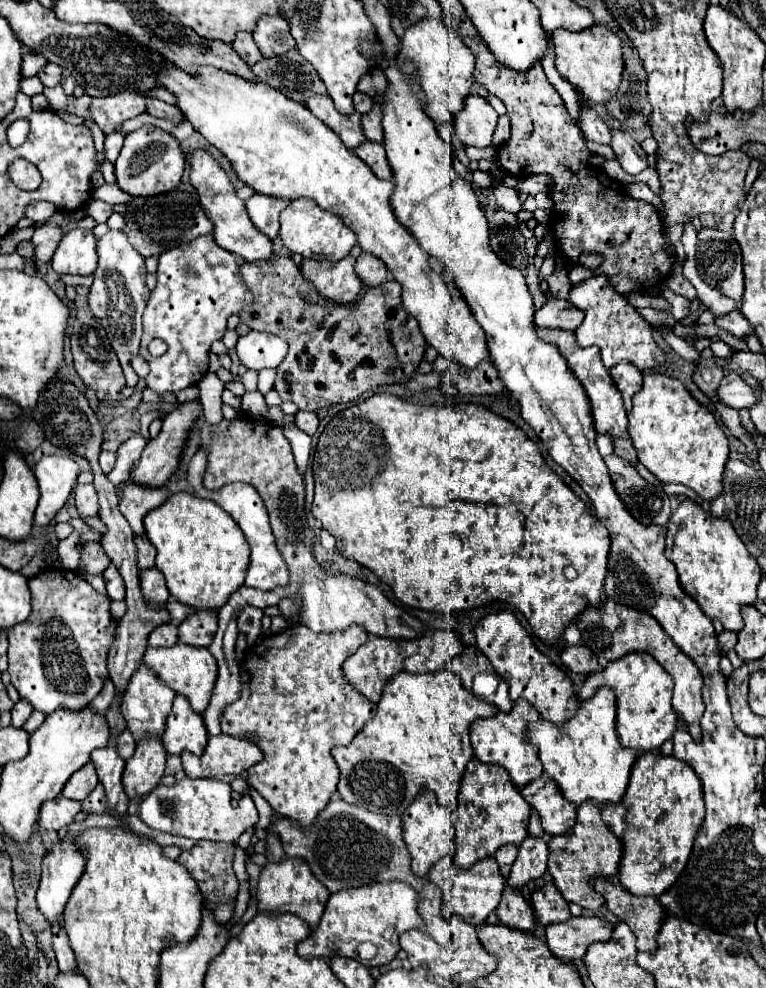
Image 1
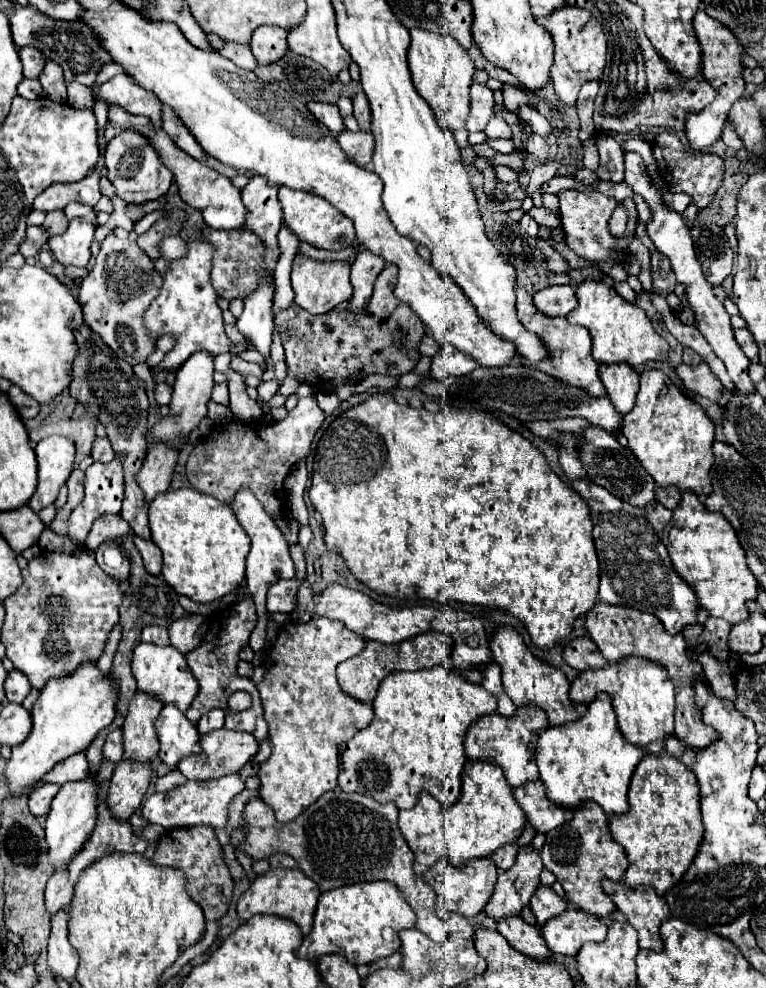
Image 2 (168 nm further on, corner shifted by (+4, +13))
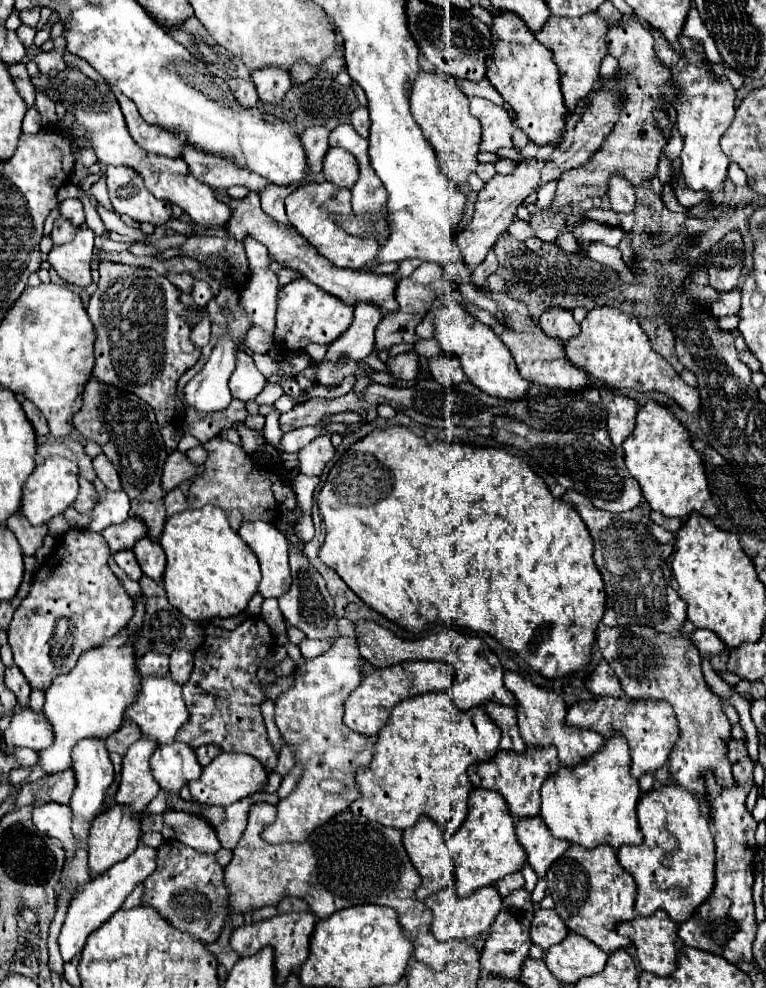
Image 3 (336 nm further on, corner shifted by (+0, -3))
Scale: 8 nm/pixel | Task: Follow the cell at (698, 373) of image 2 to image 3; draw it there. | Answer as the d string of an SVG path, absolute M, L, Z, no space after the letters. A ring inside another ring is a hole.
M600 306L588 312L588 316L580 322L580 336L572 338L566 344L568 360L582 368L586 374L602 380L606 386L614 390L636 390L636 392L662 392L676 400L676 404L684 412L696 412L700 406L700 396L696 388L690 388L676 370L650 348L648 336L640 328L638 320L630 314L620 312L618 308Z

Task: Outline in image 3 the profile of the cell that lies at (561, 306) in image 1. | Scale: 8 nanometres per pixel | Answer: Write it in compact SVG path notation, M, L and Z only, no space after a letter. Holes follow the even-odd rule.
M550 308L540 316L540 328L546 336L558 338L560 342L568 342L570 338L578 336L580 326L574 322L570 310L562 308Z

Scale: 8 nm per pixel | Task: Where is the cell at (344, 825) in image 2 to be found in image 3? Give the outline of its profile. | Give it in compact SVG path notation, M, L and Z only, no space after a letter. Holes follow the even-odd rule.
M256 802L250 806L248 826L246 826L238 846L234 848L232 862L224 868L224 884L230 894L230 902L228 902L230 916L254 912L262 906L276 906L278 900L282 900L282 896L296 896L296 898L306 900L310 910L314 910L314 916L318 916L320 920L324 920L330 914L334 914L342 908L348 908L348 906L358 906L358 904L368 904L368 902L382 904L382 906L390 906L396 910L400 926L404 928L406 936L412 940L414 960L424 962L424 964L432 966L434 970L442 970L446 966L446 962L450 960L450 948L448 948L448 944L444 944L432 936L432 932L430 932L432 912L426 908L424 902L414 900L414 890L420 884L420 874L412 866L412 862L402 846L402 832L398 828L382 826L378 822L354 816L350 810L346 810L346 812L340 812L338 816L334 816L330 822L322 824L306 842L272 846L272 844L264 842L260 835L264 826L273 823L276 816L276 806L268 804L268 802Z

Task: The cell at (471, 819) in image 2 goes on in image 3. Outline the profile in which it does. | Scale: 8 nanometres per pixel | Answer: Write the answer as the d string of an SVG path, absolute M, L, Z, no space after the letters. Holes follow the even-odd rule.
M474 788L470 792L468 816L458 832L448 838L448 850L456 868L456 894L466 898L482 886L492 886L502 876L520 872L526 854L514 836L514 818L506 808L506 800L498 792Z

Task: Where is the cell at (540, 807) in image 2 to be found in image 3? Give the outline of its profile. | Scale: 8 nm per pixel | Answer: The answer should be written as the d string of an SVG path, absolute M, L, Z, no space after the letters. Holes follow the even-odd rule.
M540 816L518 820L516 838L528 856L526 862L532 866L538 878L544 878L552 862L558 860L570 846L566 840L554 838L546 824L542 824Z

